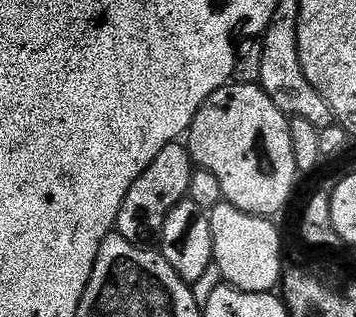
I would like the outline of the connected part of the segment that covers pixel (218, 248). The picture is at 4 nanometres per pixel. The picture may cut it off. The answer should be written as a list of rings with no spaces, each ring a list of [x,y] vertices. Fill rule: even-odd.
[[[219,201],[219,206],[209,207],[214,245],[214,266],[222,273],[221,281],[237,290],[253,294],[271,293],[281,283],[282,234],[266,216],[249,214],[233,206],[231,202]]]

